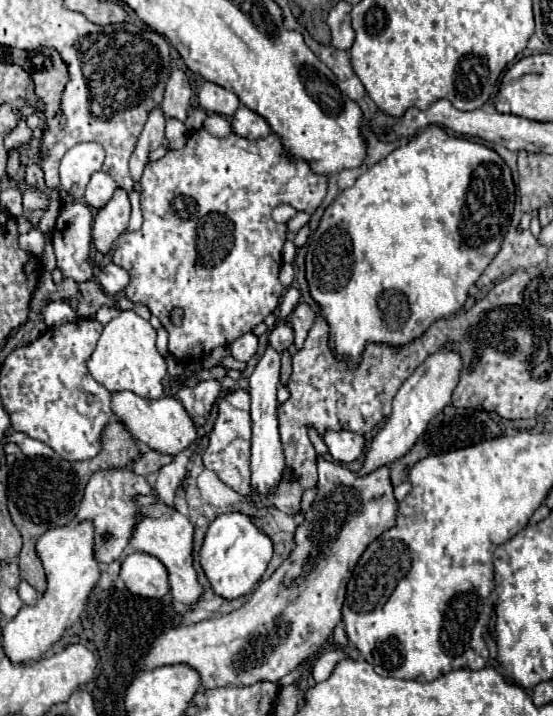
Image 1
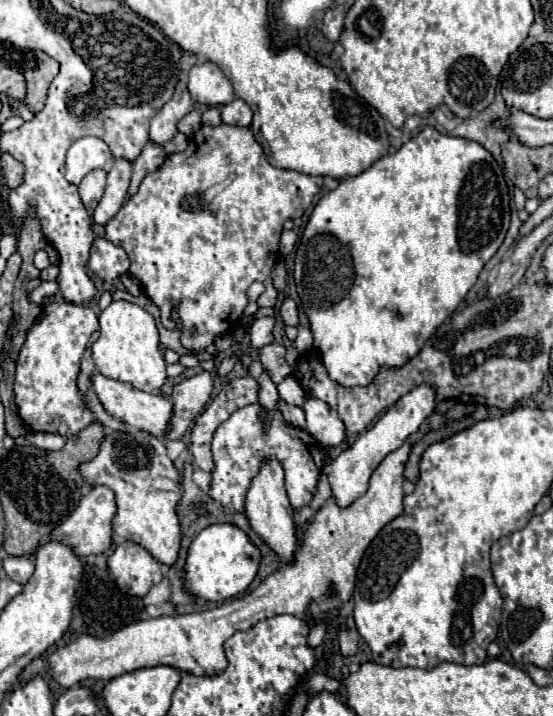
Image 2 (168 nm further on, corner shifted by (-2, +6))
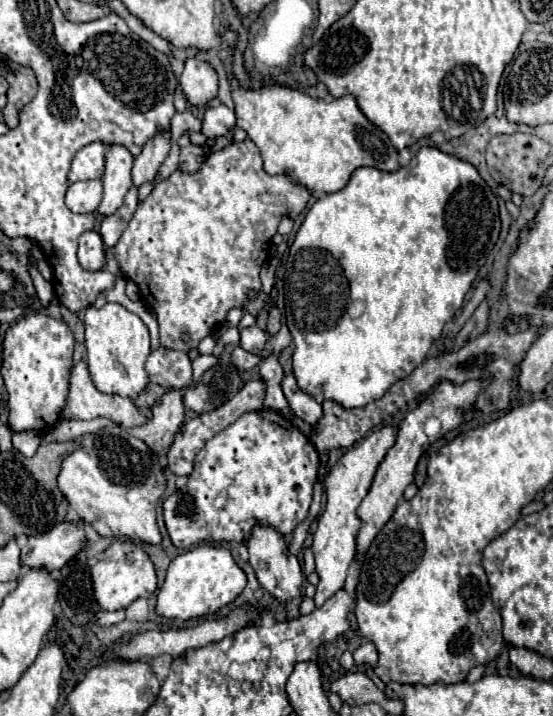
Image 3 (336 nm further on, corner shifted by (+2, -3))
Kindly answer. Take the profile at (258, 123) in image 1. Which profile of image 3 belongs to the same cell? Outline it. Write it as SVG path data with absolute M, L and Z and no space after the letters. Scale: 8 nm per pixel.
M225 104L209 106L209 108L205 110L205 116L203 116L203 128L201 128L201 132L203 132L207 138L225 136L229 130L235 128L235 122L237 122L235 110L227 108Z

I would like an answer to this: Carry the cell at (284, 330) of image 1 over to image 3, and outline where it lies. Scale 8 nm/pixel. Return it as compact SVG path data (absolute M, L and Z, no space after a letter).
M251 326L251 328L245 328L241 332L241 342L239 346L251 354L261 354L263 348L265 348L265 342L267 342L267 336L265 332L259 328L259 326Z

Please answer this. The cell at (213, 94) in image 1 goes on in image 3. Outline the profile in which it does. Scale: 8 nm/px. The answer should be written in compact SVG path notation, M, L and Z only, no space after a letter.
M191 58L185 62L185 70L181 74L183 94L193 106L205 106L213 98L217 98L219 92L219 80L217 72L211 64L207 64L201 58Z

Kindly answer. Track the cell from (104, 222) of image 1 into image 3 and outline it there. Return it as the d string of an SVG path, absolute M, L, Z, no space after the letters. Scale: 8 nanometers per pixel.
M109 146L105 156L105 172L103 172L103 200L97 208L101 216L111 216L121 204L125 192L133 186L131 168L133 156L123 146Z

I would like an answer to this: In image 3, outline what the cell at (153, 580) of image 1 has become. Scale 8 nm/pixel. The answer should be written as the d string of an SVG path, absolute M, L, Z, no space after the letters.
M115 540L91 568L91 578L95 598L103 610L123 610L133 600L149 598L157 590L157 576L153 562L145 554L145 550L133 544L131 540Z

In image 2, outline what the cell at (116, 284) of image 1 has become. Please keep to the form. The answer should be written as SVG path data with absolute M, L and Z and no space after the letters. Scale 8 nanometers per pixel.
M95 237L89 251L89 269L103 281L111 283L113 279L127 273L129 259L121 247L113 245L105 237Z

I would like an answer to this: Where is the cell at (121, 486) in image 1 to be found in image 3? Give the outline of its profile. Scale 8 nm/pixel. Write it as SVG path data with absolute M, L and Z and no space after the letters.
M61 522L53 530L20 541L21 562L31 568L57 570L73 560L85 546L85 522Z

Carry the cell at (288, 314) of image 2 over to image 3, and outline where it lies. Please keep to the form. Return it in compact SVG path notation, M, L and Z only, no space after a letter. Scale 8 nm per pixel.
M271 308L269 310L269 320L267 320L267 330L271 336L275 336L281 328L281 312L277 308Z

